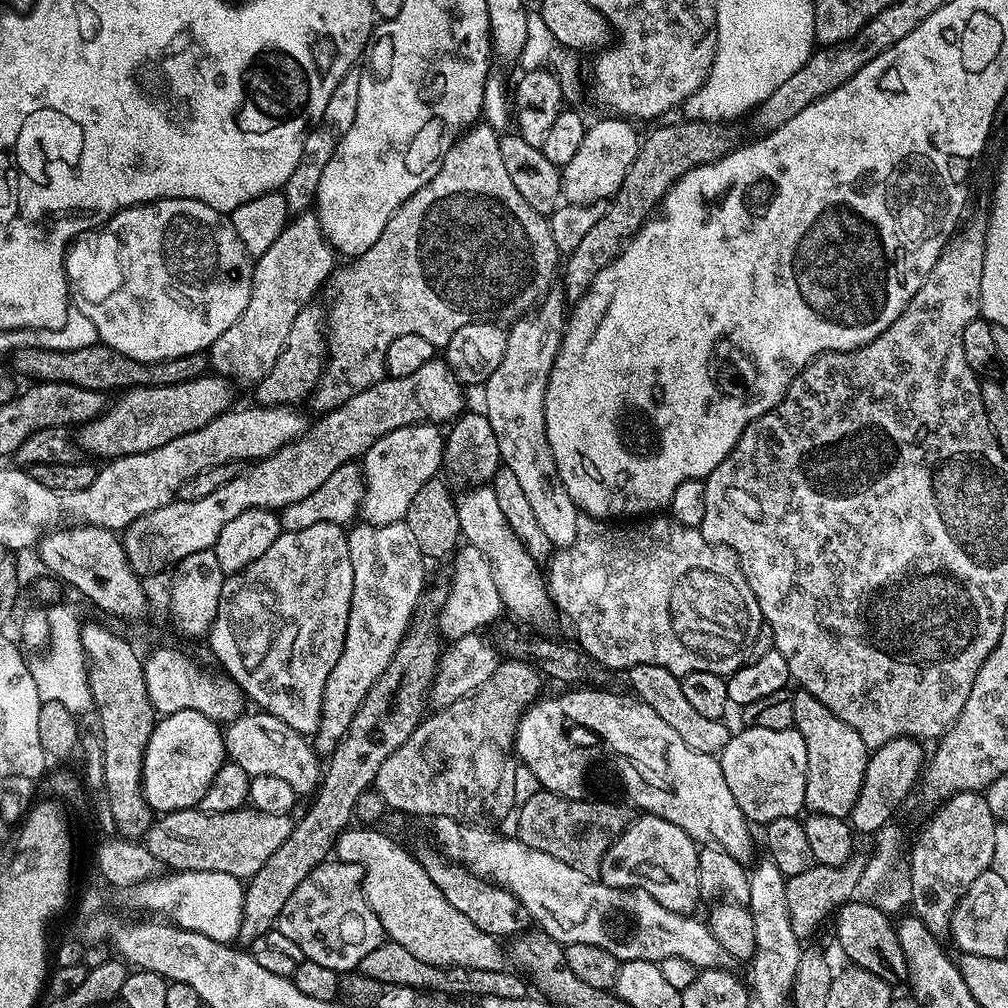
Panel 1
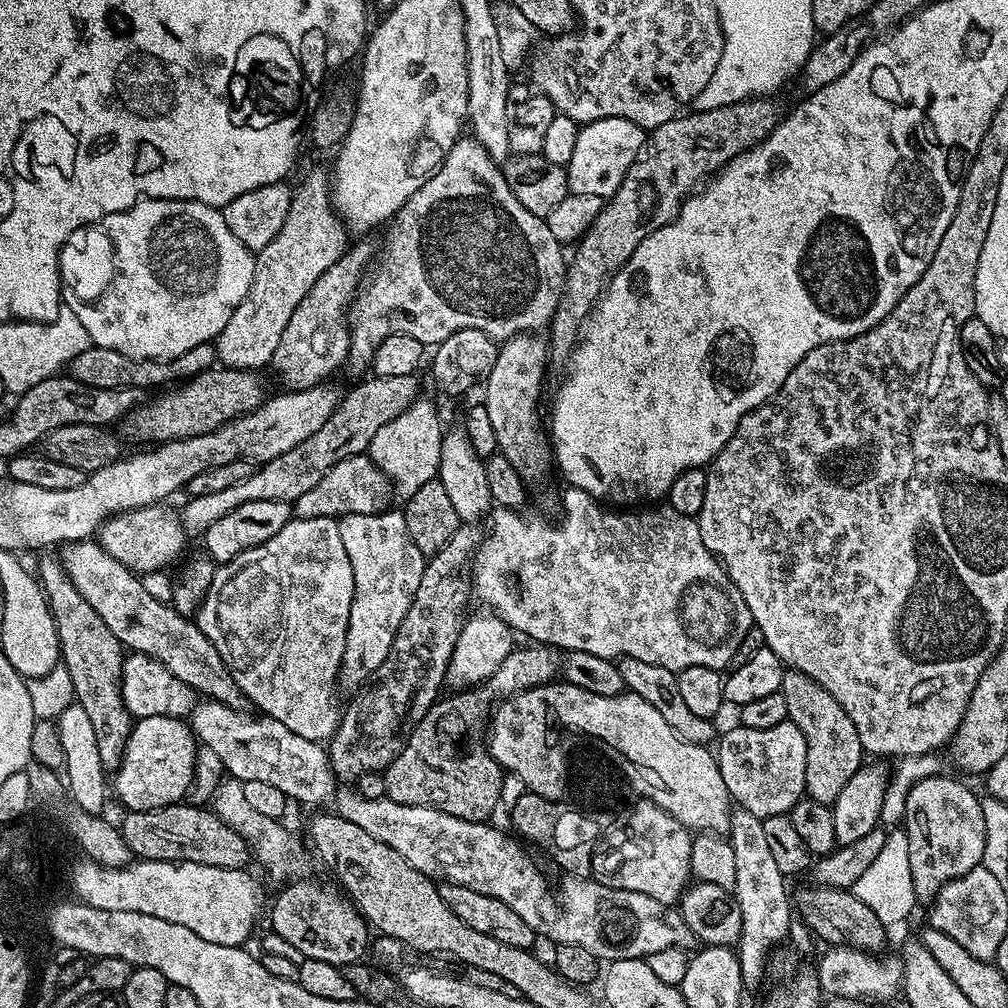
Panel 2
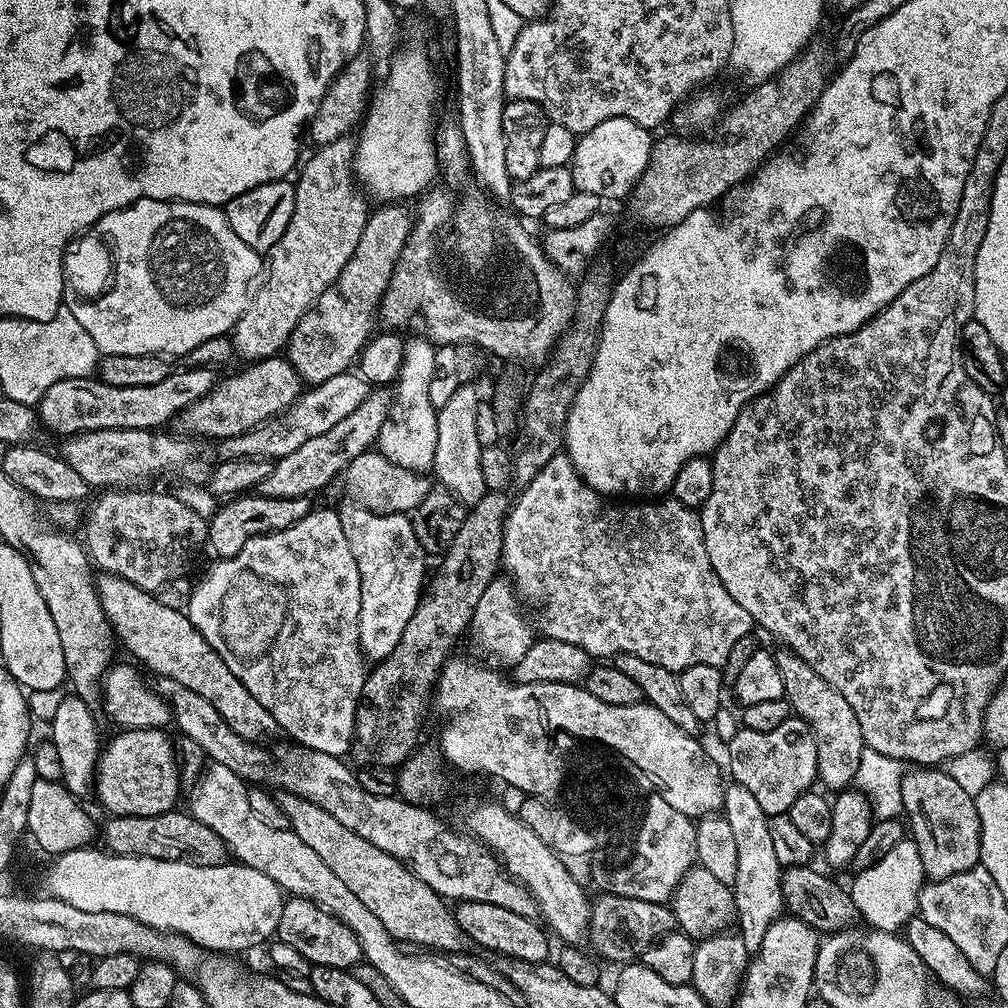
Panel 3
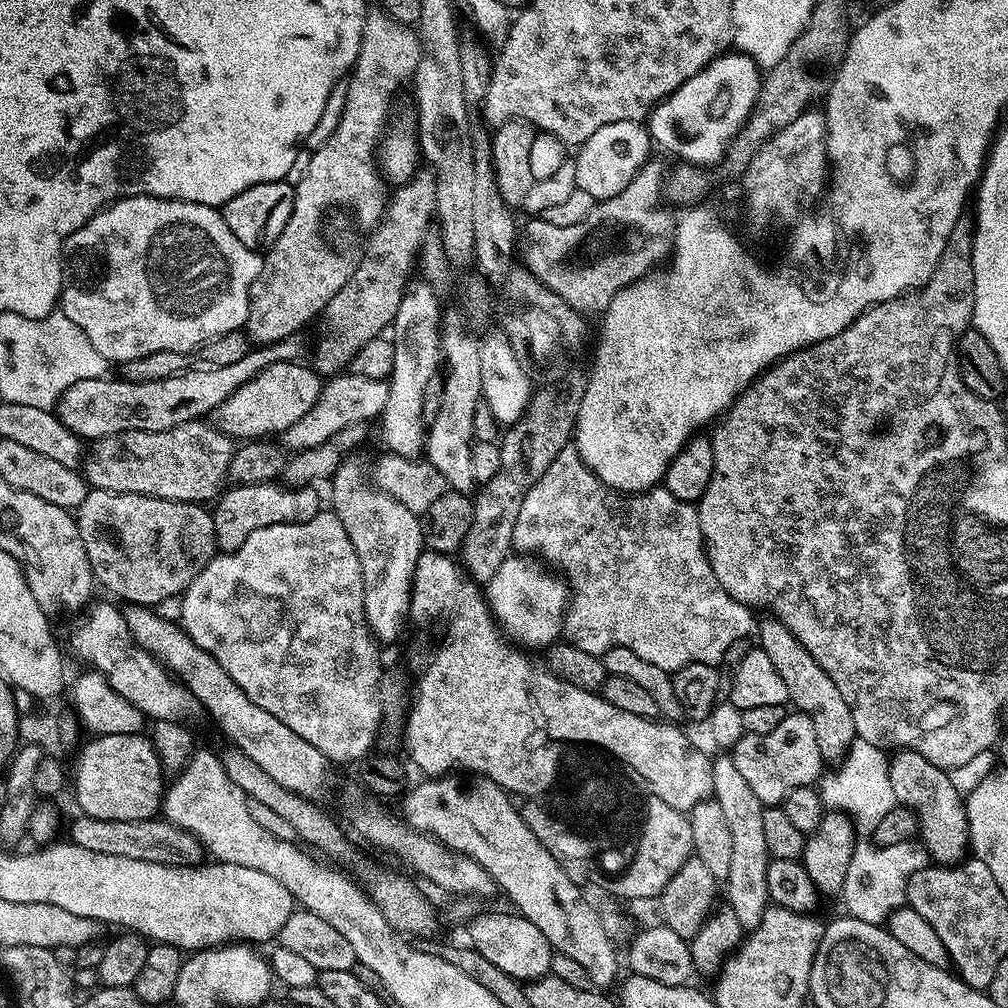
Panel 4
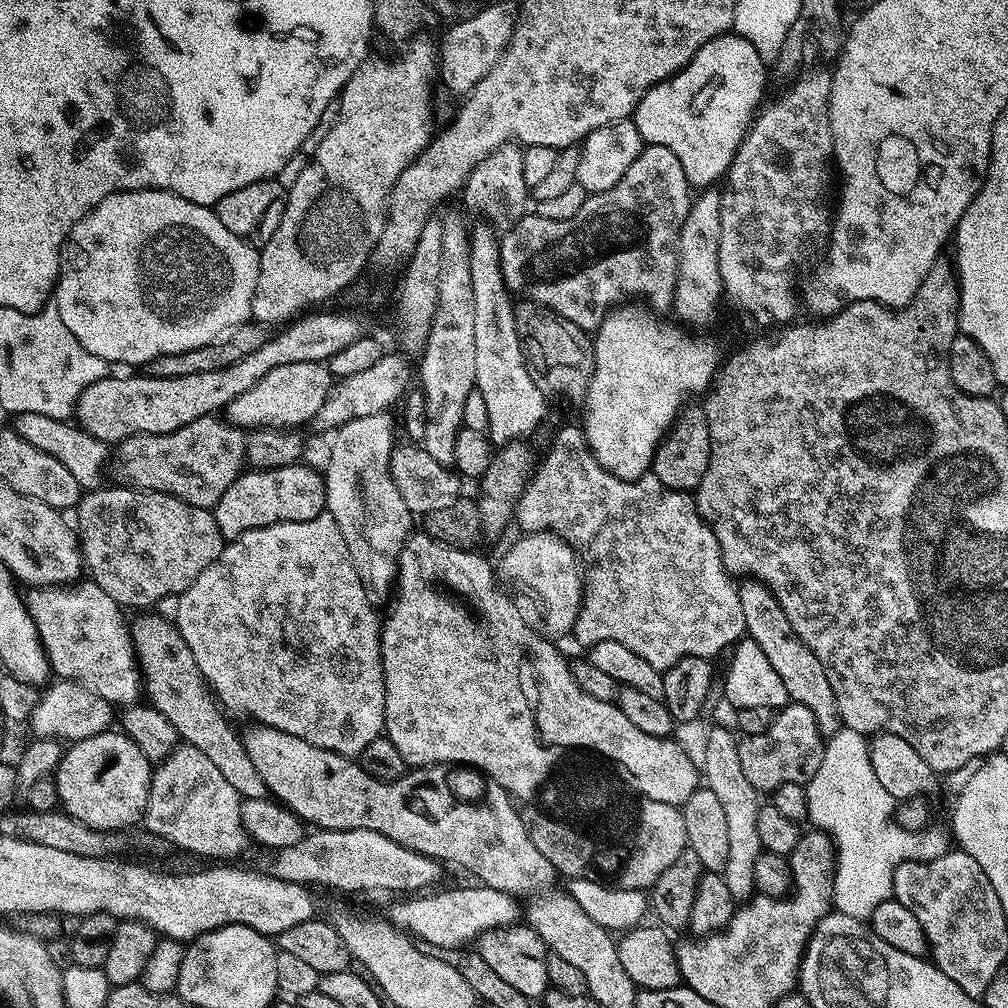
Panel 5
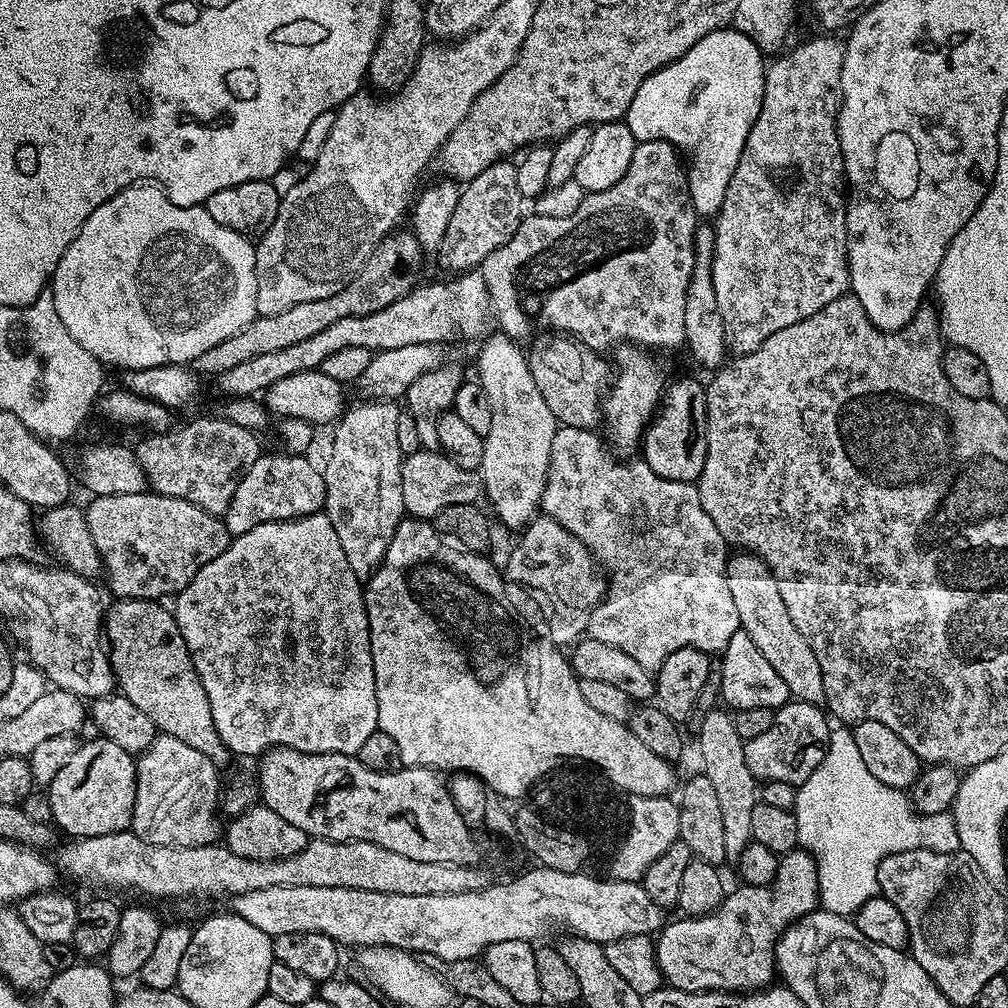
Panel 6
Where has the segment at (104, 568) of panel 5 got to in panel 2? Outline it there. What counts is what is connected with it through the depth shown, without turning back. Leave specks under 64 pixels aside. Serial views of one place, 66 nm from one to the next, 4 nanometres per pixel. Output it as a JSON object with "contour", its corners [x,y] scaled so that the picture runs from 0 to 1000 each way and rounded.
{"contour":[[[162,499],[150,500],[144,504],[134,504],[111,512],[99,523],[97,539],[103,543],[109,554],[115,554],[129,566],[136,569],[159,567],[167,563],[183,548],[188,535],[183,523],[180,509],[171,504],[163,504]]]}

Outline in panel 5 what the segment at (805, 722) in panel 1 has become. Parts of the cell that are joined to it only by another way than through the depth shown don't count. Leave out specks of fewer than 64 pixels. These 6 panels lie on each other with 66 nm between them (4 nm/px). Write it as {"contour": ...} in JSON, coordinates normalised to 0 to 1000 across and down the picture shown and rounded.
{"contour":[[[742,573],[733,580],[733,585],[741,634],[756,641],[756,649],[760,649],[760,654],[764,656],[764,661],[768,661],[772,673],[776,673],[776,681],[780,681],[783,695],[800,700],[800,704],[808,708],[814,730],[826,730],[835,719],[829,689],[823,681],[823,673],[819,673],[815,657],[808,653],[804,641],[800,641],[791,633],[788,621],[784,621],[784,613],[780,613],[769,589],[761,581],[753,575]]]}

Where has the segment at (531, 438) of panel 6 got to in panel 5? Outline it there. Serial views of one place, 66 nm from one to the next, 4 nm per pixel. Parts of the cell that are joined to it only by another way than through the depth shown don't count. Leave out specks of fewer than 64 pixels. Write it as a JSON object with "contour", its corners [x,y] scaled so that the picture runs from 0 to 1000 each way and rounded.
{"contour":[[[480,224],[480,227],[476,231],[469,233],[466,238],[465,248],[466,248],[466,280],[470,284],[470,363],[472,364],[472,383],[471,388],[478,391],[478,395],[482,399],[482,411],[486,411],[486,419],[484,420],[484,428],[482,430],[485,438],[492,442],[506,441],[509,438],[519,438],[520,433],[524,433],[536,420],[540,417],[540,401],[542,401],[542,395],[534,387],[534,383],[530,383],[530,375],[524,370],[524,362],[520,360],[520,347],[516,343],[516,330],[514,328],[514,315],[510,311],[510,306],[508,310],[508,302],[504,297],[506,297],[506,291],[500,283],[500,273],[496,267],[496,239],[490,233],[489,227],[484,224]]]}

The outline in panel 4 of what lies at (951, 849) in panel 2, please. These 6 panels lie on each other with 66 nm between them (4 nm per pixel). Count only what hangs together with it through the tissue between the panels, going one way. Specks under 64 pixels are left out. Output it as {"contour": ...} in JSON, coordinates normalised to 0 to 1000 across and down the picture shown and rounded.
{"contour":[[[893,744],[881,755],[883,780],[889,789],[890,799],[907,804],[913,816],[912,832],[916,834],[921,843],[921,848],[930,858],[948,859],[961,848],[961,820],[957,806],[957,791],[946,782],[941,767],[936,762],[927,760],[927,756],[919,756],[915,748]]]}

